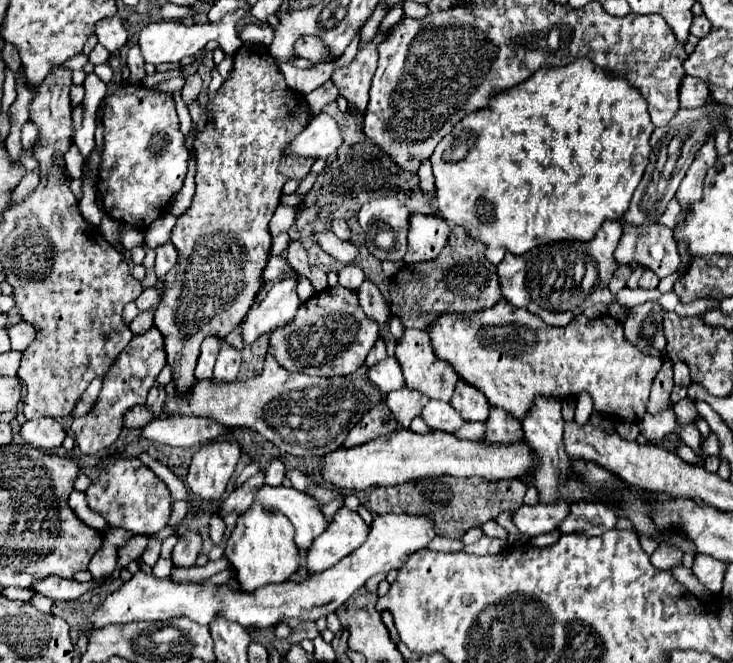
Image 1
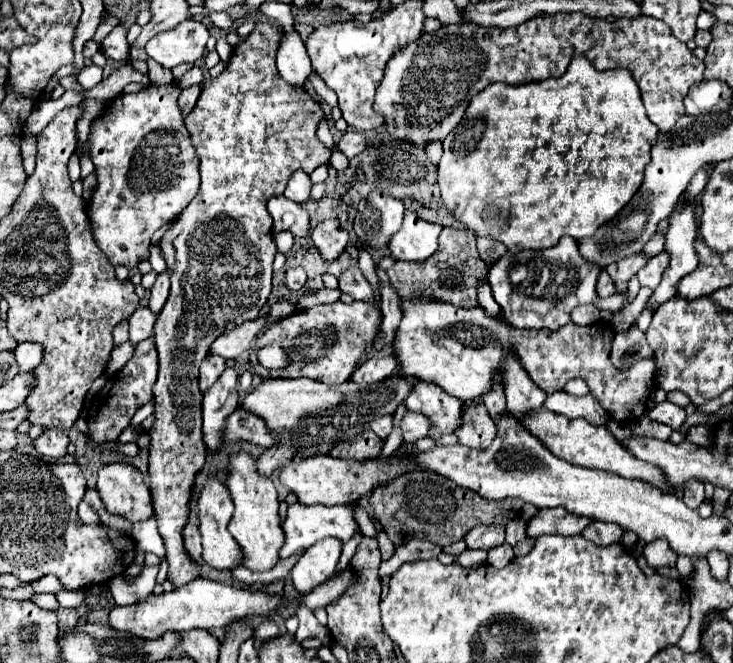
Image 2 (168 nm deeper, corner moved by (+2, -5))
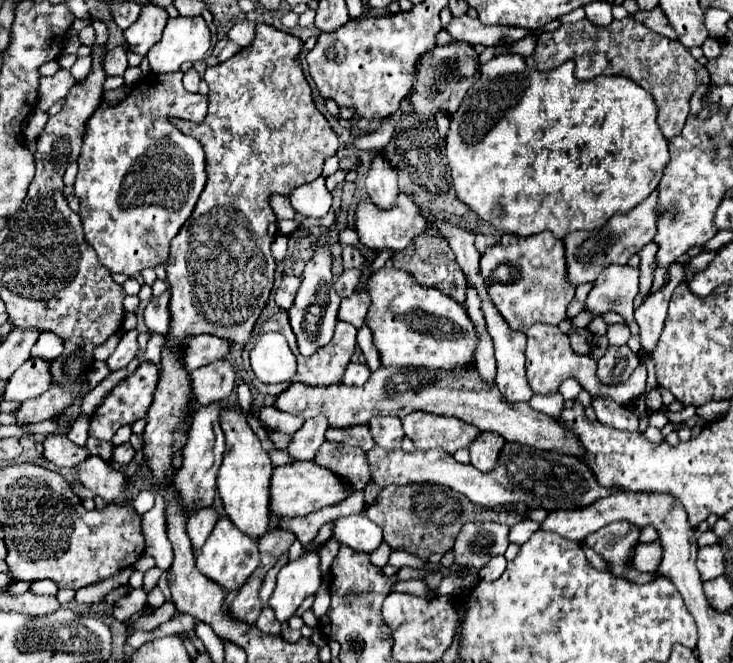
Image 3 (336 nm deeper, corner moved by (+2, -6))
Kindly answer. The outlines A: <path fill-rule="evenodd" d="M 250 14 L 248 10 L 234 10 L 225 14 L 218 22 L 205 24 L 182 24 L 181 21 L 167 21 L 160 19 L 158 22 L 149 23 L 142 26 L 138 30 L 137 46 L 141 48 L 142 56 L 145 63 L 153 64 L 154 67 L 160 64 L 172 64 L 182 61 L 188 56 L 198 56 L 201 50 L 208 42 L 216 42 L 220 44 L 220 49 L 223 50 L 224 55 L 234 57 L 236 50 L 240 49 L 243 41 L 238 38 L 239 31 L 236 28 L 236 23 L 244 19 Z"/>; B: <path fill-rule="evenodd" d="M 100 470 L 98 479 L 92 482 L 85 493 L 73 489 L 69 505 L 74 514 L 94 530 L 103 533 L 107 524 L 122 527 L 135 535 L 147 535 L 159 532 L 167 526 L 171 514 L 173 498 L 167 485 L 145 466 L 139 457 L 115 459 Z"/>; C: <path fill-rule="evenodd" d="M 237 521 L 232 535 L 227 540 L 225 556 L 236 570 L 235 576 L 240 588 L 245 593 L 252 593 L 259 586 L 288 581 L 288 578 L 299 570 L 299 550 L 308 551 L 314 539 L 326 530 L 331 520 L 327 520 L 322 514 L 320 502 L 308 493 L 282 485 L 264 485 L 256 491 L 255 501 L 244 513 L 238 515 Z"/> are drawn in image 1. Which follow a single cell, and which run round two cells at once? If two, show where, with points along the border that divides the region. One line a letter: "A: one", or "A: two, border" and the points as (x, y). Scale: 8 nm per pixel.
A: one
B: two, border (85, 493), (84, 495), (89, 507), (97, 512), (107, 523)
C: two, border (255, 501), (267, 509), (277, 509), (289, 519), (294, 530), (294, 542), (299, 549)

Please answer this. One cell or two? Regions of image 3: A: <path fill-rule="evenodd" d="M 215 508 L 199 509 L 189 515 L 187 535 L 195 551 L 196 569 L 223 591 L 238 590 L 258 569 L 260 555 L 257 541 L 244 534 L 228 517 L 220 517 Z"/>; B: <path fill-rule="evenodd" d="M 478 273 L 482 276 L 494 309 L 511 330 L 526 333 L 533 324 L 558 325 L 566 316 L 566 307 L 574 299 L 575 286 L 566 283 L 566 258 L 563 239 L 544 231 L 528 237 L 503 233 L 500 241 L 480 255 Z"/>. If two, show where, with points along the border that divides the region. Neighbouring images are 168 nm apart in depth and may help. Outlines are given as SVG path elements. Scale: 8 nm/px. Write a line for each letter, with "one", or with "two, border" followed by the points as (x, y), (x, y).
A: two, border (220, 517), (213, 526), (213, 530), (205, 539), (205, 542), (195, 551)
B: one

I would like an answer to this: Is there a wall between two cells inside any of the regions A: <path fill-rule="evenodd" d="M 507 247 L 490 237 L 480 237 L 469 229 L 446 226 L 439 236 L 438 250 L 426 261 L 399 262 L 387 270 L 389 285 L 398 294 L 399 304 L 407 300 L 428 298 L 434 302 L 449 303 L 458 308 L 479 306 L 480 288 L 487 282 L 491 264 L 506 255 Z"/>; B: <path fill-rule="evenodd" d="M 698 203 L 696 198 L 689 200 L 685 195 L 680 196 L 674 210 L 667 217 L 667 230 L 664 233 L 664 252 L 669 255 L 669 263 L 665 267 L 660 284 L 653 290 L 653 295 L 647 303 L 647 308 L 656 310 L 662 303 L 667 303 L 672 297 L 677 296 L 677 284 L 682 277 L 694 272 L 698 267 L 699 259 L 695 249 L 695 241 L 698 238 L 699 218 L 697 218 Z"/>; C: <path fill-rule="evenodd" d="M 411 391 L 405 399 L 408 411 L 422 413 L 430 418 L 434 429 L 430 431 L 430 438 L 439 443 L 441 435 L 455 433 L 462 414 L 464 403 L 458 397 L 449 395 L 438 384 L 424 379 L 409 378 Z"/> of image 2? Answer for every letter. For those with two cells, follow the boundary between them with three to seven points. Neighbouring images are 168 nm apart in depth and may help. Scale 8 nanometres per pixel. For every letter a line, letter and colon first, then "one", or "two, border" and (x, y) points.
A: two, border (477, 238), (476, 249), (478, 255), (489, 266)
B: one
C: one

